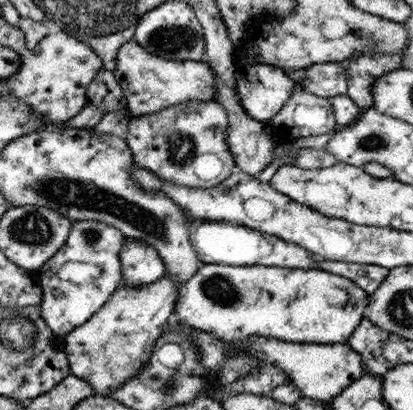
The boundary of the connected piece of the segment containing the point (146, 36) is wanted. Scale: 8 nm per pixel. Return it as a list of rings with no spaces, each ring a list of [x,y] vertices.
[[[165,1],[148,10],[134,26],[131,39],[147,53],[173,62],[201,61],[204,54],[204,36],[193,9],[183,1]]]

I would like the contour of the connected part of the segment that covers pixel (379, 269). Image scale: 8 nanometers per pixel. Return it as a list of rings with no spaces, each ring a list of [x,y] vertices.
[[[320,258],[319,261],[316,261],[316,264],[322,271],[348,278],[367,294],[372,294],[389,272],[389,269],[383,266],[328,261]]]

